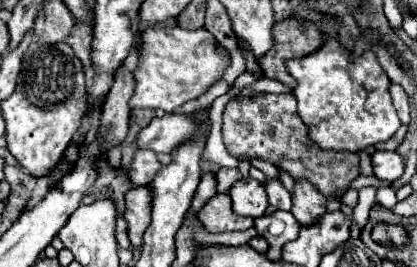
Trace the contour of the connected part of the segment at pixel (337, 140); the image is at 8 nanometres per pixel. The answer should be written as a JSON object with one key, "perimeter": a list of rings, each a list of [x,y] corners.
{"perimeter":[[[329,22],[329,30],[321,32],[325,34],[321,50],[287,62],[289,74],[297,80],[297,88],[293,88],[293,96],[297,94],[297,114],[307,124],[311,140],[325,150],[349,152],[359,152],[389,140],[401,126],[401,120],[391,104],[391,80],[379,66],[375,54],[369,50],[369,54],[351,56],[341,46],[339,30],[333,22]]]}

